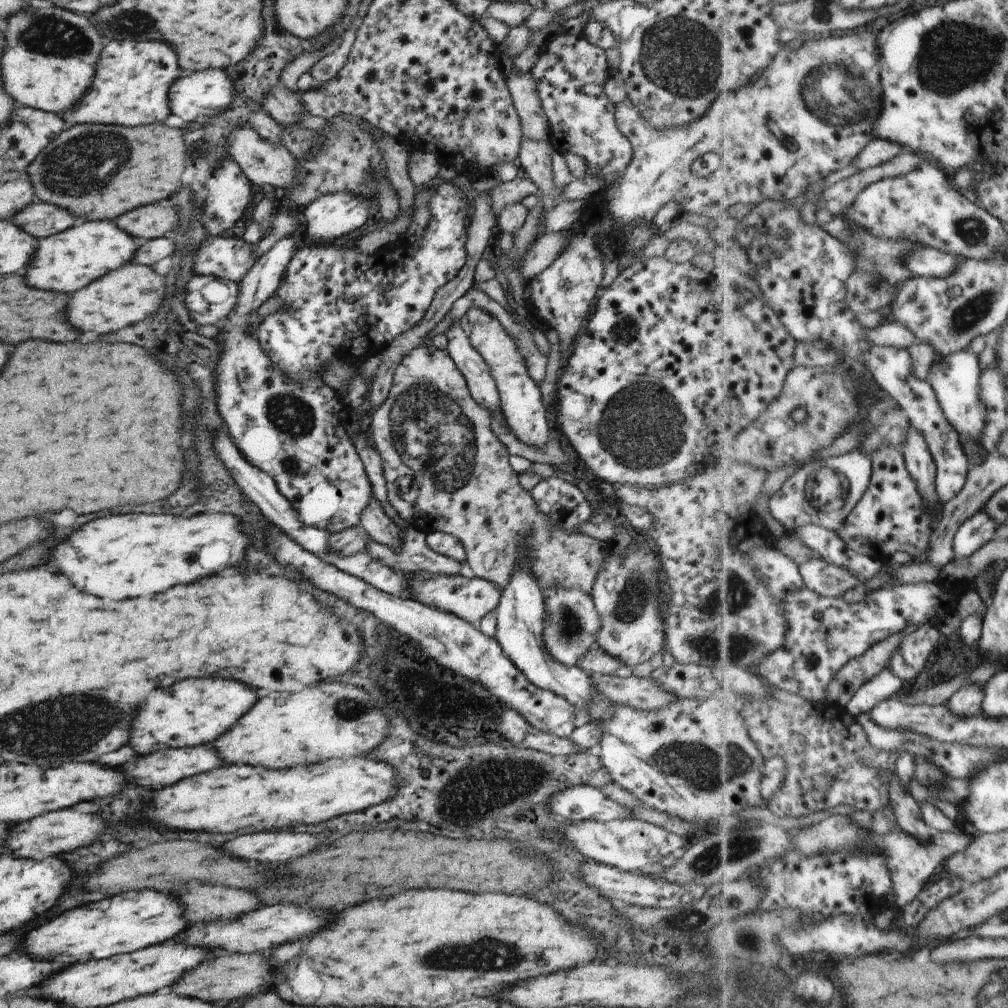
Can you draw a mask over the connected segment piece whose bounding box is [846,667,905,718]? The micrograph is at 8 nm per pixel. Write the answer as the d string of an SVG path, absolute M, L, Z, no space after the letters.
M887 667L857 691L851 702L848 702L846 709L855 718L860 714L869 713L880 702L895 697L895 694L903 688L903 684L905 681Z

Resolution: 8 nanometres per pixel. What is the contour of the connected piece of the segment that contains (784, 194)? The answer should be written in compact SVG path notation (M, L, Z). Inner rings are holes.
M859 32L859 34L845 34L845 36L837 36L837 38L835 38L835 36L829 36L829 38L825 38L825 36L823 36L823 40L819 39L810 40L805 42L798 51L789 52L789 50L781 49L778 52L778 55L775 56L775 64L771 64L771 68L767 68L767 72L763 72L763 76L769 76L769 78L765 78L767 82L765 82L765 80L761 80L761 76L759 76L757 84L755 84L755 82L751 82L749 86L743 86L743 88L741 88L741 90L737 90L737 92L731 91L731 96L727 96L727 93L721 93L720 95L717 95L714 98L713 102L709 104L708 109L698 119L695 119L694 121L691 121L689 124L680 127L669 127L669 128L663 127L660 129L652 127L649 123L646 123L642 119L642 116L640 115L640 112L637 110L637 107L634 107L634 104L630 101L630 98L626 96L623 100L621 100L621 102L614 104L614 123L615 126L617 127L617 130L619 130L619 132L629 141L629 144L632 146L632 155L631 155L631 160L627 165L627 168L624 170L624 174L619 178L613 178L612 182L608 182L606 186L605 198L607 200L607 208L609 216L611 218L610 220L611 225L615 224L620 225L622 228L622 225L626 224L628 225L628 227L623 227L623 228L629 228L629 224L634 226L643 223L650 224L652 218L655 216L655 214L657 214L657 211L664 204L667 204L669 201L677 202L678 200L681 200L685 192L697 192L697 190L699 190L699 179L697 179L697 171L707 172L707 170L711 167L719 167L719 164L713 164L713 163L708 164L706 162L706 159L709 156L709 154L721 154L721 158L727 158L727 154L729 154L729 158L741 158L741 166L739 166L739 168L741 168L741 188L737 188L737 196L741 196L741 192L745 192L745 200L742 201L729 200L729 198L727 198L727 200L721 200L721 198L717 198L717 200L715 200L715 207L714 207L715 213L725 212L728 208L732 207L733 205L736 205L737 202L742 202L747 206L755 206L757 203L763 202L764 200L767 199L771 199L774 201L779 201L779 200L789 201L793 200L793 198L797 198L799 194L807 192L807 190L809 190L811 186L815 186L816 184L822 182L824 178L827 178L827 176L831 174L831 172L835 172L835 170L839 170L840 168L845 168L845 166L849 166L849 164L852 164L852 159L854 159L873 139L875 139L875 136L872 133L874 131L874 122L879 118L879 116L882 115L883 112L883 90L881 90L881 78L879 78L881 74L879 74L879 72L881 72L881 66L879 66L879 52L877 52L877 42L875 42L875 36L873 36L871 32ZM689 162L696 163L696 169L694 170L694 173L696 173L696 178L693 178L693 174L689 174ZM659 176L663 176L663 180L665 180L665 182L663 182L663 188L671 188L671 190L663 190L663 192L653 192L653 186L655 186L655 182L657 182L657 178L659 178Z

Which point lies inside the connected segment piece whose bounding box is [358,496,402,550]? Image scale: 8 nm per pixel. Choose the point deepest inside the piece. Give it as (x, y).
(374, 522)

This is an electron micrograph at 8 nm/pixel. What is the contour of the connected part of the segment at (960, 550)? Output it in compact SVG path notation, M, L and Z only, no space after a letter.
M983 506L981 511L966 520L957 531L954 538L955 557L973 556L981 546L995 538L998 526L997 521L986 513Z

